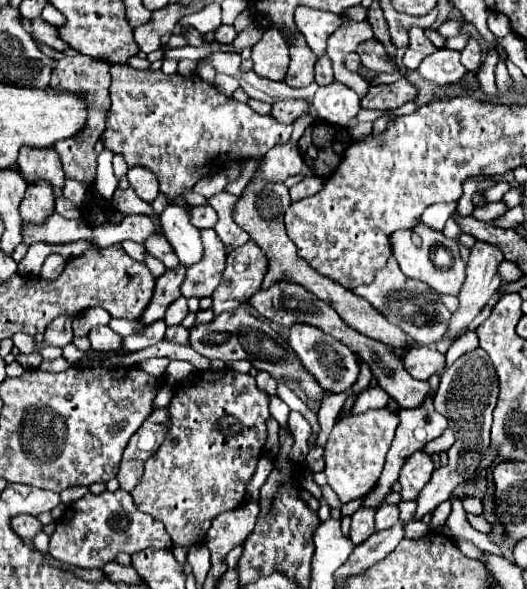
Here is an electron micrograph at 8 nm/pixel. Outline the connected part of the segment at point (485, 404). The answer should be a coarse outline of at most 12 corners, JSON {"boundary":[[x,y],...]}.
{"boundary":[[483,349],[443,371],[433,397],[455,445],[417,497],[415,521],[451,499],[489,447],[499,377]]}

